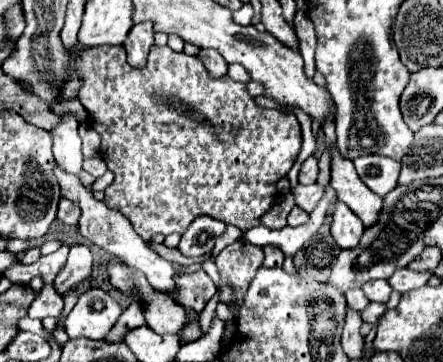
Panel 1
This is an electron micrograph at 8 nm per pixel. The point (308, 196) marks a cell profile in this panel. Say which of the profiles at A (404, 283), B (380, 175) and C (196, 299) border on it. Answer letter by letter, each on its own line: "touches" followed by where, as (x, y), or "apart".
A: apart
B: apart
C: apart

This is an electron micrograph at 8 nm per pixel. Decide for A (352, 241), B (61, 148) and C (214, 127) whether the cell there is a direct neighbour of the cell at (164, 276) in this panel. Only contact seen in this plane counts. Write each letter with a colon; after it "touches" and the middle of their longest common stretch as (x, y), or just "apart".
A: apart
B: touches (65, 169)
C: touches (126, 218)

